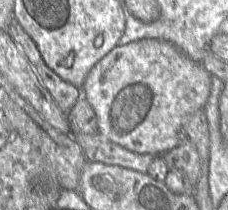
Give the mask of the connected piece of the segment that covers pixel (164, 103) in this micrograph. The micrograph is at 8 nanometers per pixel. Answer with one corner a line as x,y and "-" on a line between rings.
141,39
124,46
117,45
98,61
89,72
81,91
82,97
95,111
98,133
129,151
160,156
179,145
183,118
204,109
211,87
211,74
174,44
160,39

